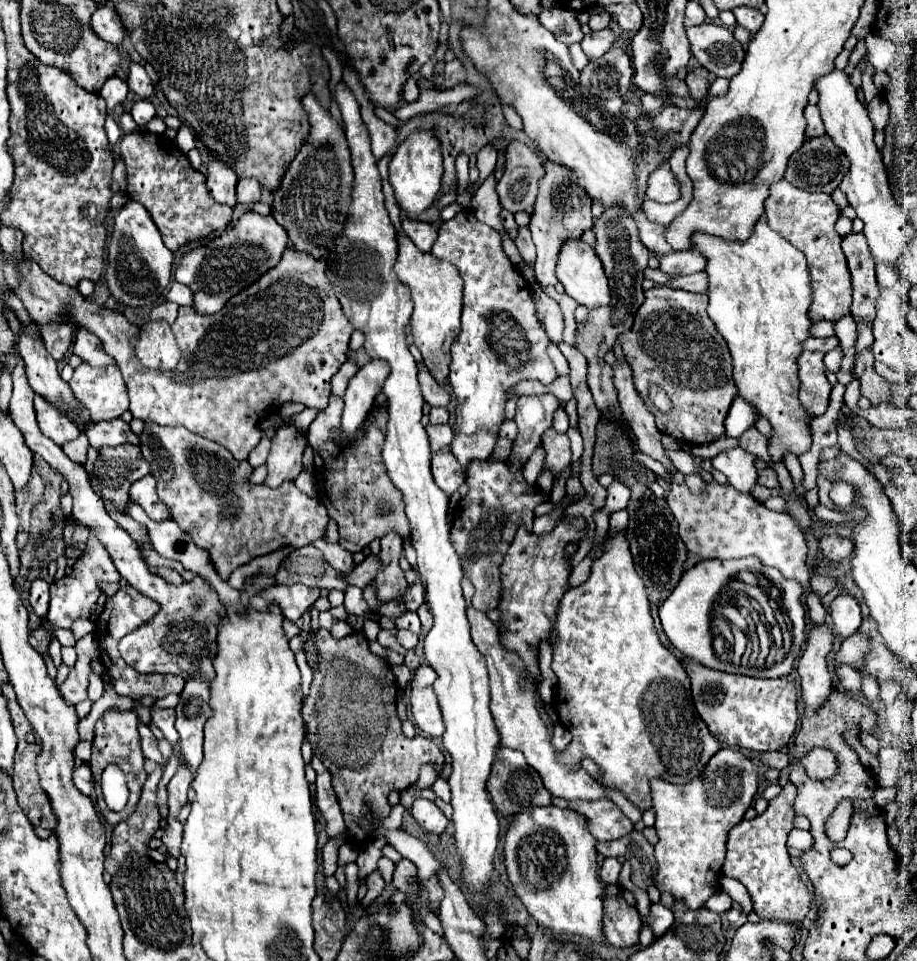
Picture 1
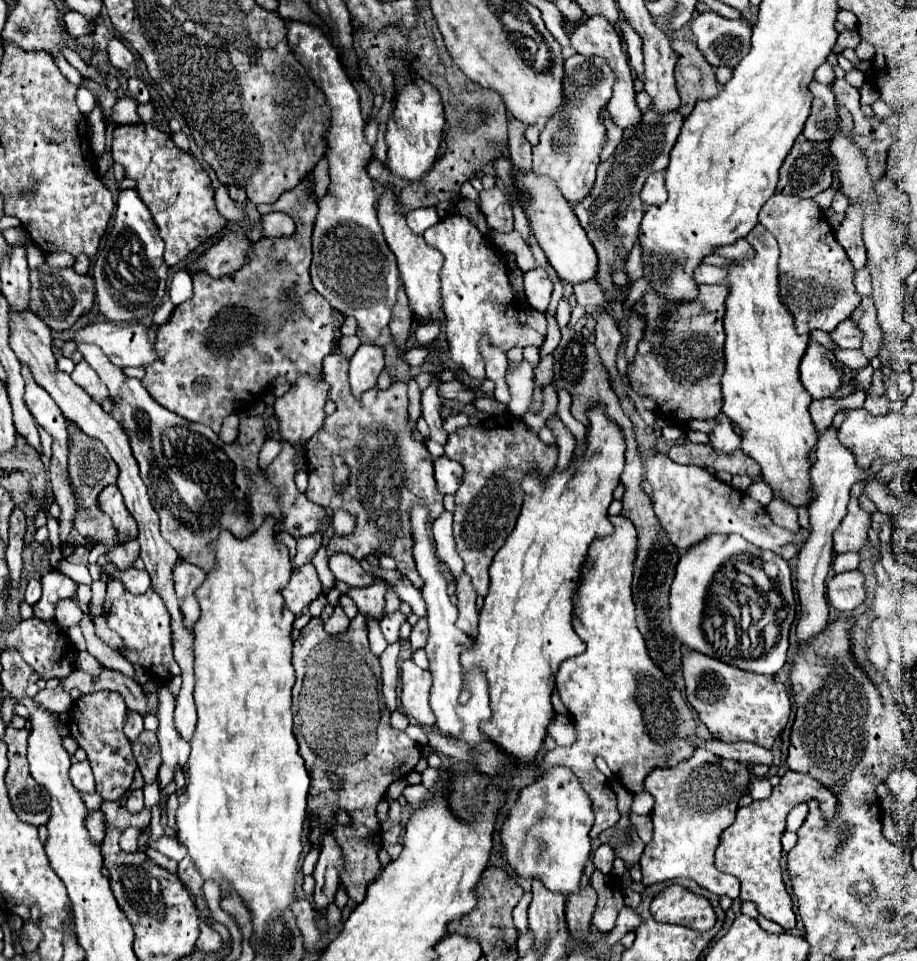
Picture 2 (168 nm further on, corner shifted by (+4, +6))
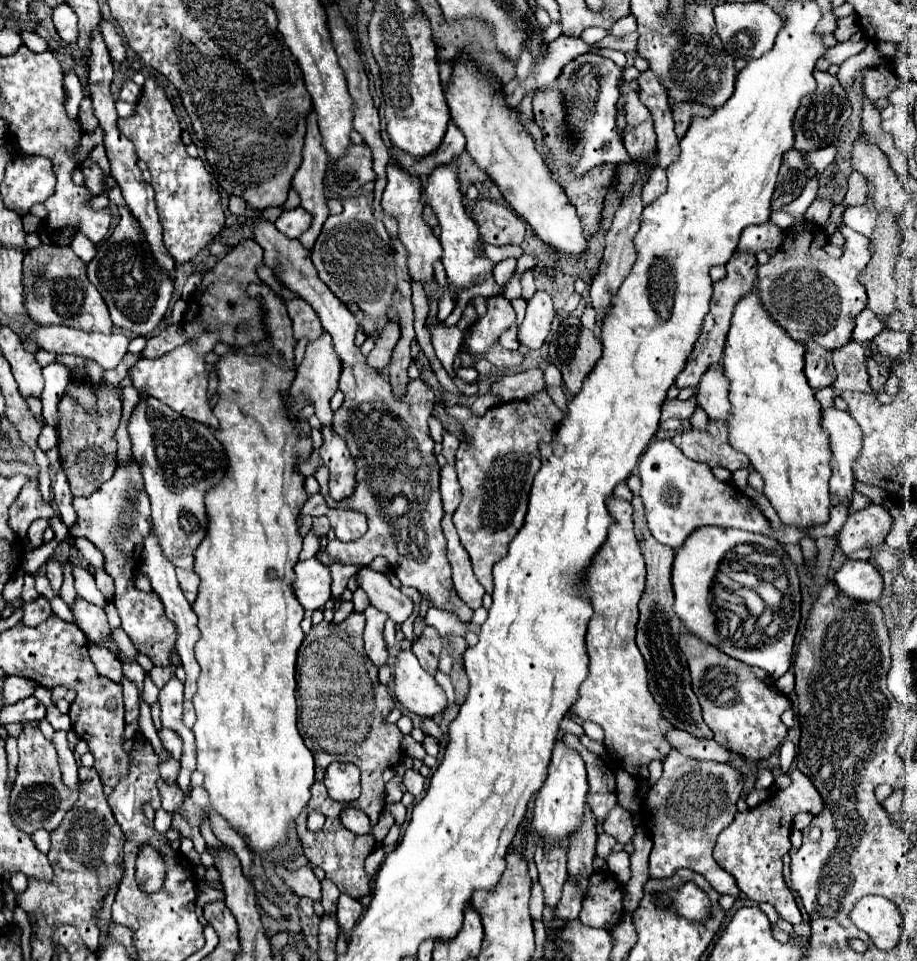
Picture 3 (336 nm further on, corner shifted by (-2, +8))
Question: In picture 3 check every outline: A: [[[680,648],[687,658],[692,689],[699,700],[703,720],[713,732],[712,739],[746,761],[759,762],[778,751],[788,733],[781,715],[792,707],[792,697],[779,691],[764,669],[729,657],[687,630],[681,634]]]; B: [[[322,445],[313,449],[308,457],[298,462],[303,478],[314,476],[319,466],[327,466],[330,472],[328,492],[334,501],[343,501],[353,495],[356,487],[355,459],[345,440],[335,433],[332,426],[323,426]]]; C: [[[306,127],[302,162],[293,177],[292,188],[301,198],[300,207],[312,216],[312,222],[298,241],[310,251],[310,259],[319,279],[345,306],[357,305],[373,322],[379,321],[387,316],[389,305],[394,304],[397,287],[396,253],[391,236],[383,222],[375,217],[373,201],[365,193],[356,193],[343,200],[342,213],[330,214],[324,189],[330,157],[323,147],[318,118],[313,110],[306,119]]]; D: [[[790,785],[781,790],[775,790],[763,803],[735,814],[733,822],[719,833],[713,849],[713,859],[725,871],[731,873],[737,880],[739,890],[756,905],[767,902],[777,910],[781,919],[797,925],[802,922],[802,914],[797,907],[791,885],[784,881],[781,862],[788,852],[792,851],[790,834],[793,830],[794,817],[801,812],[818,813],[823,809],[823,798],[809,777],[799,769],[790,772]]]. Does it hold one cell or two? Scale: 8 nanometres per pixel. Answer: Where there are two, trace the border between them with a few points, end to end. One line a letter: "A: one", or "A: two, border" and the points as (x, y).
A: one
B: one
C: two, border (330, 214), (314, 240), (311, 252)
D: one

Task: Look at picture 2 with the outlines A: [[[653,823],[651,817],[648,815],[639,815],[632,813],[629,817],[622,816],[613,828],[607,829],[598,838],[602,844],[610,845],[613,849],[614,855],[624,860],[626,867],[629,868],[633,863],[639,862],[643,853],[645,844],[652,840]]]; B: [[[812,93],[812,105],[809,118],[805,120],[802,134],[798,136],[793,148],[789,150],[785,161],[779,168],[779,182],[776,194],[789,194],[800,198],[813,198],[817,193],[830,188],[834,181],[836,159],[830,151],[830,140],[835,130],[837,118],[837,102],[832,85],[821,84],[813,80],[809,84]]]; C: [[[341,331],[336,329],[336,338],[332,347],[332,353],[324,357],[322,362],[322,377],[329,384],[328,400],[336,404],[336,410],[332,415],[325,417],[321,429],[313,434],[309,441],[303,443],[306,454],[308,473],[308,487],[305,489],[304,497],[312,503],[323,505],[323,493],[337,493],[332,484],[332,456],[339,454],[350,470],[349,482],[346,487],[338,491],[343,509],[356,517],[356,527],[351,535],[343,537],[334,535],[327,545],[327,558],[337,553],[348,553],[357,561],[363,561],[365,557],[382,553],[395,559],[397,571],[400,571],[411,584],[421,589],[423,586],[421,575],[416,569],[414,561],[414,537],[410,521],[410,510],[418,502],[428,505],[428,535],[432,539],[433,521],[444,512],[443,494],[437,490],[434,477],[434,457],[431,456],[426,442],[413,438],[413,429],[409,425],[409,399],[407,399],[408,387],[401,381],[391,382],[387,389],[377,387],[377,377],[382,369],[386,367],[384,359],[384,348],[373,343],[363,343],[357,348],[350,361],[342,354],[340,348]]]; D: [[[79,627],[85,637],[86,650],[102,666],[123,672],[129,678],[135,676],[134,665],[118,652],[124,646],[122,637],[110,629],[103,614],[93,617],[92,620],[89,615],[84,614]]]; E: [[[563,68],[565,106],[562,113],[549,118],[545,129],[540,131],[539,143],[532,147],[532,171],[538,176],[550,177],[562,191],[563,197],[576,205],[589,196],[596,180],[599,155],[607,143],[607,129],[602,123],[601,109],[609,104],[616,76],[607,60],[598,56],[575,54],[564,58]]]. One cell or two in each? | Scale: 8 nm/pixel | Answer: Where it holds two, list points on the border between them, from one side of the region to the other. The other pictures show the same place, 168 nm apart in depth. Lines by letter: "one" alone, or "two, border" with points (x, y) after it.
A: two, border (629, 817), (636, 833), (644, 844)
B: two, border (800, 135), (808, 140), (826, 140), (829, 142)
C: two, border (349, 361), (347, 380), (350, 392), (355, 397), (359, 397), (365, 390), (375, 386)
D: two, border (92, 620), (94, 634), (117, 652)
E: one

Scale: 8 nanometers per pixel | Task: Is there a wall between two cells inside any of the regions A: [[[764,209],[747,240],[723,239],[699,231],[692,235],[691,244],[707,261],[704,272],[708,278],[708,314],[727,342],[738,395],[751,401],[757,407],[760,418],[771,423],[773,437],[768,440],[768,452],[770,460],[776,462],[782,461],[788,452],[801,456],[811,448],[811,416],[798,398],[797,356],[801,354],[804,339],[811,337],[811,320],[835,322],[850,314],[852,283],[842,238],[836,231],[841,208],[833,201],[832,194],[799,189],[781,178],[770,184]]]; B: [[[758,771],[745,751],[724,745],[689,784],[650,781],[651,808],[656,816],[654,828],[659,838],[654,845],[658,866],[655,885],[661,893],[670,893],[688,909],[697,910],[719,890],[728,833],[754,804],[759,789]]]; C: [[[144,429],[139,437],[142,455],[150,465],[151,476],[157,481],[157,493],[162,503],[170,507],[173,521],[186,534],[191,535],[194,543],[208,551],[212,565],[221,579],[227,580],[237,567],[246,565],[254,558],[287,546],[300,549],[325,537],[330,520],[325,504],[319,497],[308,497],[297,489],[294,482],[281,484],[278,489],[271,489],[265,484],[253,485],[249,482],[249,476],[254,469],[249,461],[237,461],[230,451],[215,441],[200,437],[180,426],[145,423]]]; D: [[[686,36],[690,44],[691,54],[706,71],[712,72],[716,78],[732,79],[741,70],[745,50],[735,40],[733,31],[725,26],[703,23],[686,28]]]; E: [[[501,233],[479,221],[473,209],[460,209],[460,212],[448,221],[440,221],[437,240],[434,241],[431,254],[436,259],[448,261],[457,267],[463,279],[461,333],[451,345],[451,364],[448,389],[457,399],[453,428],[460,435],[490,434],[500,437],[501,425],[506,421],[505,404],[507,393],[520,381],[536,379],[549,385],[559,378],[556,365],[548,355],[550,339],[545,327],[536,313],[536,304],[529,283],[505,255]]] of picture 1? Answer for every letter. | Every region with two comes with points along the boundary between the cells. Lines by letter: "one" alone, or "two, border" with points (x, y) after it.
A: two, border (764, 213), (768, 224), (805, 256), (811, 290), (808, 310), (810, 320)
B: one
C: one
D: one
E: one

